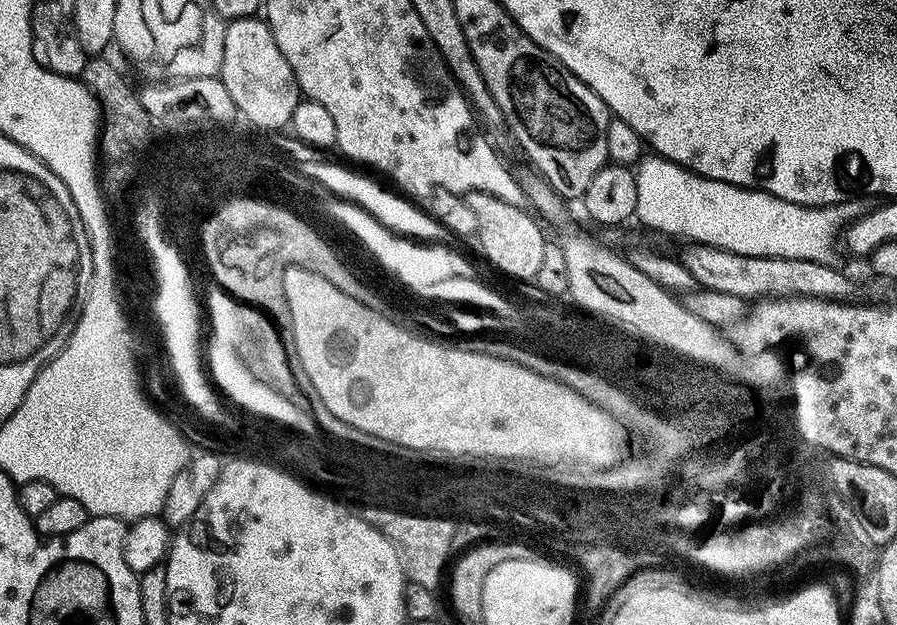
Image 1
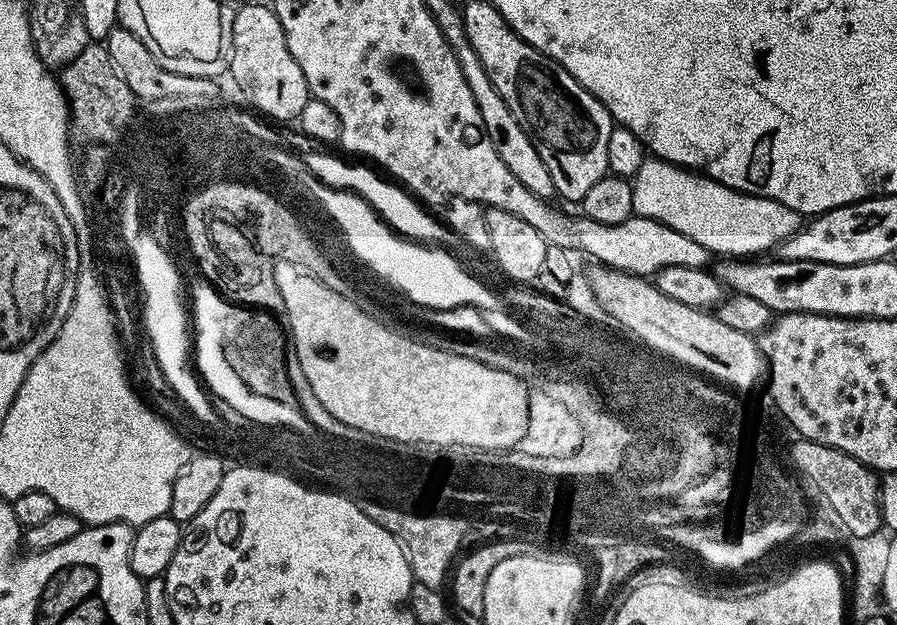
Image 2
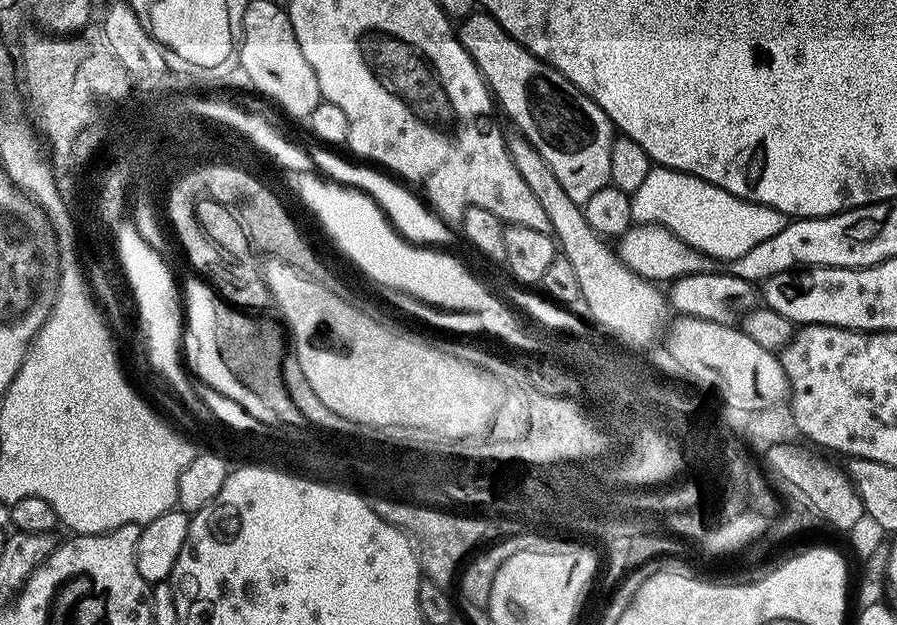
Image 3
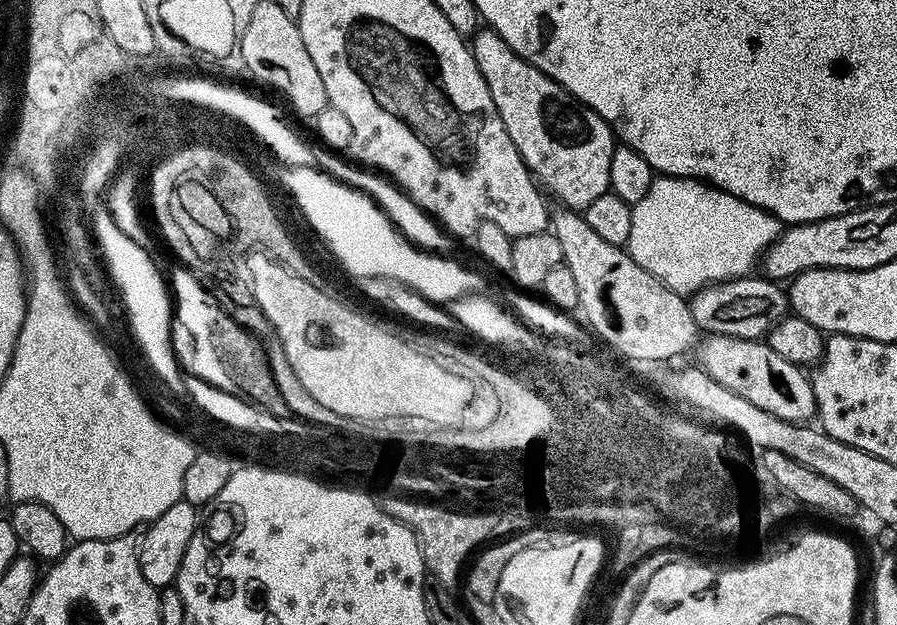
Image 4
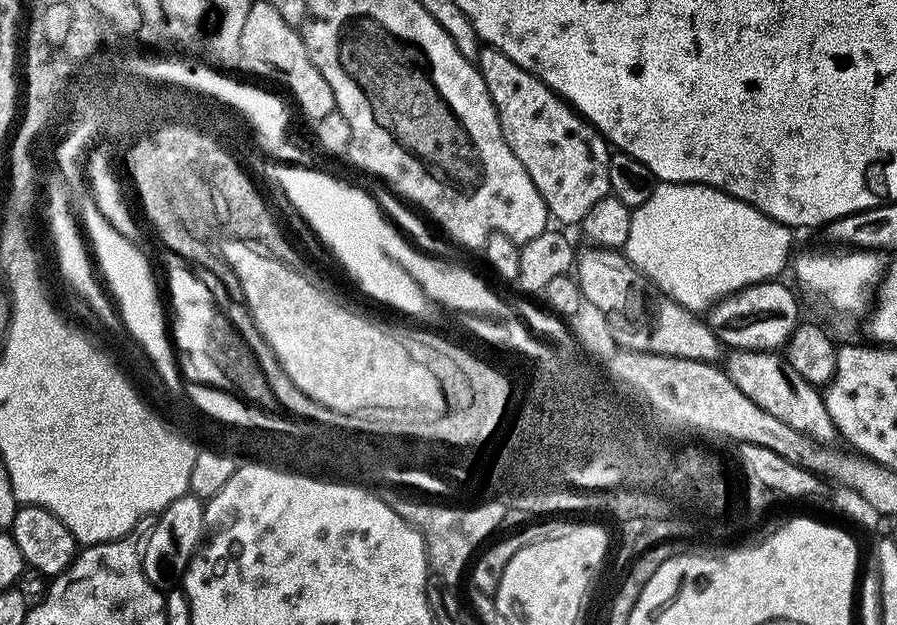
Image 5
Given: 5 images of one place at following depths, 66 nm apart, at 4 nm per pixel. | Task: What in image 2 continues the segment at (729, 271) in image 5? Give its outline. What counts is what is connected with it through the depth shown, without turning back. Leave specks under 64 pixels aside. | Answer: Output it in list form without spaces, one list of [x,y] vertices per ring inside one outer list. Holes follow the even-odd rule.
[[[645,158],[642,166],[638,166],[638,174],[631,177],[630,183],[632,211],[635,215],[662,222],[670,226],[670,230],[678,230],[678,234],[686,234],[686,238],[694,238],[694,242],[702,242],[702,246],[724,258],[748,258],[753,254],[764,254],[762,252],[767,248],[775,249],[802,227],[800,213],[782,206],[776,200],[765,196],[745,196],[743,192],[735,192],[733,188],[722,186],[717,180],[711,180],[709,176],[669,164],[667,160]]]

